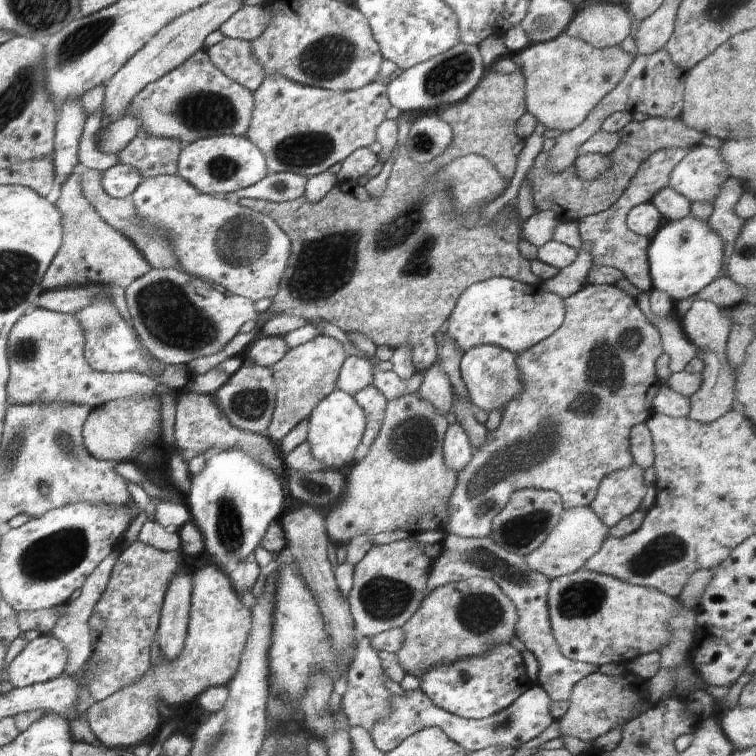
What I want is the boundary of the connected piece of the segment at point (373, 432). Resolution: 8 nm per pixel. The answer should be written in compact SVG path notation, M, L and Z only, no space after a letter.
M374 385L366 386L366 388L360 390L360 392L356 393L353 397L362 407L367 420L365 431L359 444L359 452L357 454L357 456L359 456L367 452L378 434L385 415L387 399L382 394L382 391Z

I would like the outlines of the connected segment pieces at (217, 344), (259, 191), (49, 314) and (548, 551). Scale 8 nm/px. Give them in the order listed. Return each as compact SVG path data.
M151 268L146 274L138 277L127 289L125 289L126 304L128 310L130 311L132 320L134 322L135 334L141 339L143 346L147 349L147 352L155 357L162 365L166 367L171 367L172 370L178 370L182 367L188 367L190 361L194 359L199 359L202 357L207 357L216 353L219 353L231 340L239 333L240 327L248 320L257 320L259 317L259 312L254 308L254 303L252 299L248 297L243 297L240 295L231 295L224 293L219 287L214 286L211 282L203 280L198 277L193 277L189 275L186 271L181 269L173 268Z
M296 173L267 174L261 181L234 194L239 198L284 202L302 197L308 178Z
M38 306L23 314L10 329L7 340L9 402L19 405L58 402L99 407L111 400L156 394L158 379L139 373L139 370L121 373L92 370L85 359L84 349L83 328L73 314Z
M590 506L572 507L561 512L557 525L548 533L546 540L524 556L526 564L547 576L550 580L572 575L601 549L602 543L610 536L607 527Z

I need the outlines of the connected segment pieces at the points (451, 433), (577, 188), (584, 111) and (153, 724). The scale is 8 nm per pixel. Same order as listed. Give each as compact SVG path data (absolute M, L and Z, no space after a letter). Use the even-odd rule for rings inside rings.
M451 418L443 440L443 461L457 475L471 461L474 449L465 430Z
M648 117L639 123L632 120L619 133L621 136L619 145L606 156L611 162L611 167L597 179L589 181L581 179L573 164L564 172L549 173L545 164L549 154L540 151L526 176L532 186L531 193L536 211L551 210L556 214L559 211L570 212L572 220L577 222L586 215L601 213L622 196L623 190L626 190L629 182L638 172L639 166L651 154L662 149L696 147L708 141L706 134L686 127L680 117L675 119Z
M565 32L551 41L530 44L519 53L511 55L511 59L521 66L521 71L525 76L527 111L547 129L554 128L563 133L578 126L592 108L622 80L634 57L634 54L624 51L620 45L597 49Z
M212 565L199 570L193 578L191 590L191 609L189 612L189 628L182 652L172 662L160 651L156 665L139 677L133 685L124 687L104 700L94 703L87 711L92 732L105 747L131 747L140 744L144 738L152 736L154 730L163 721L158 711L158 702L171 706L186 704L200 696L207 688L226 687L238 670L251 631L251 612L236 594L231 580L220 568Z

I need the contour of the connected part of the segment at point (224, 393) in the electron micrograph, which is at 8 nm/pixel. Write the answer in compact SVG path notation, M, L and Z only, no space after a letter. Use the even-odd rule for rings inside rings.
M250 357L243 361L241 368L229 375L226 382L214 395L217 405L226 418L239 429L266 434L277 400L274 369L256 364Z

